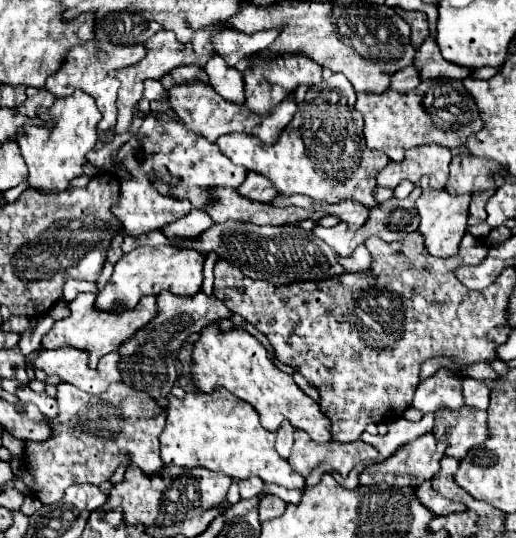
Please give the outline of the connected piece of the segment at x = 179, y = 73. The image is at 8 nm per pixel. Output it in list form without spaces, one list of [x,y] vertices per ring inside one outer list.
[[[181,66],[181,68],[175,68],[175,70],[171,70],[171,74],[161,78],[161,84],[167,90],[171,90],[171,86],[183,86],[183,84],[191,84],[191,82],[203,82],[205,86],[211,86],[205,70],[197,68],[197,66]]]

